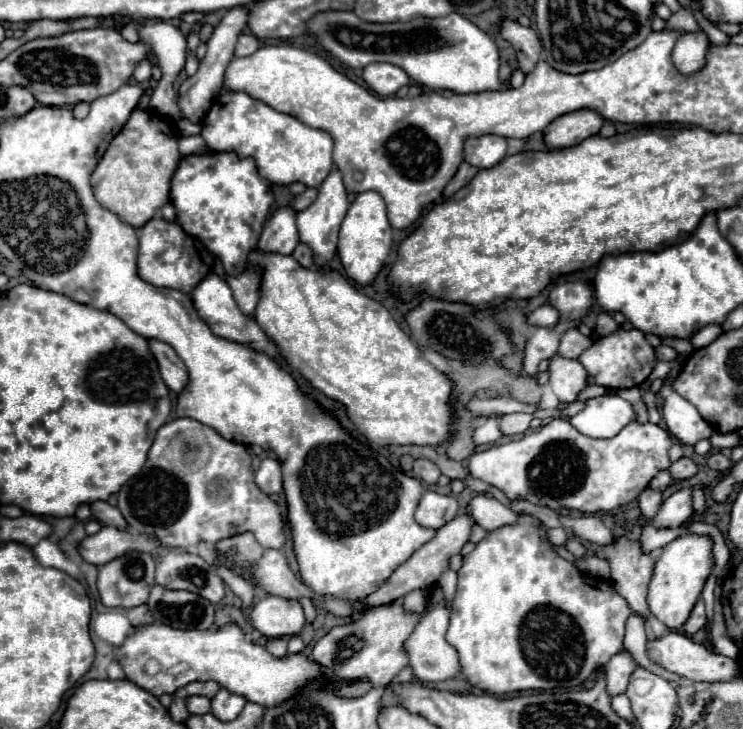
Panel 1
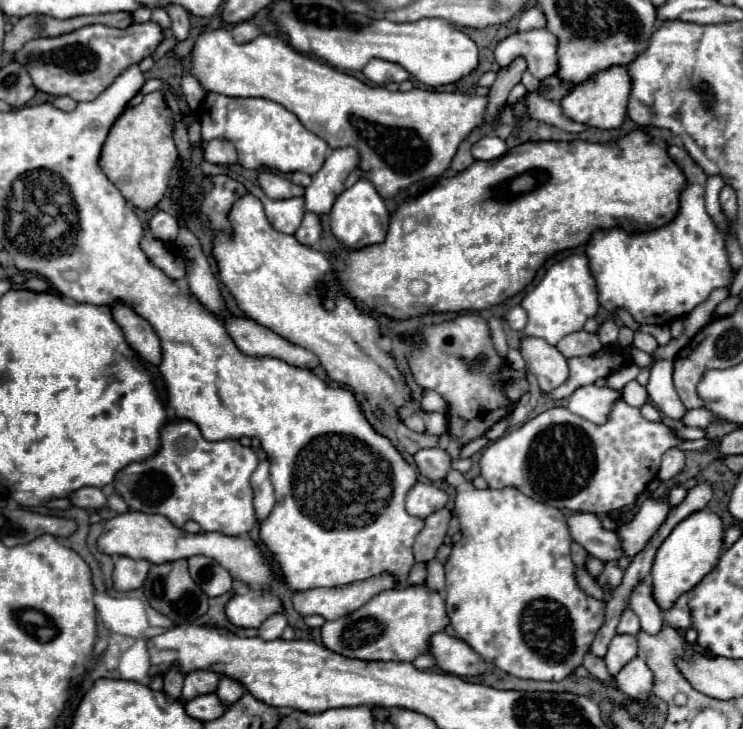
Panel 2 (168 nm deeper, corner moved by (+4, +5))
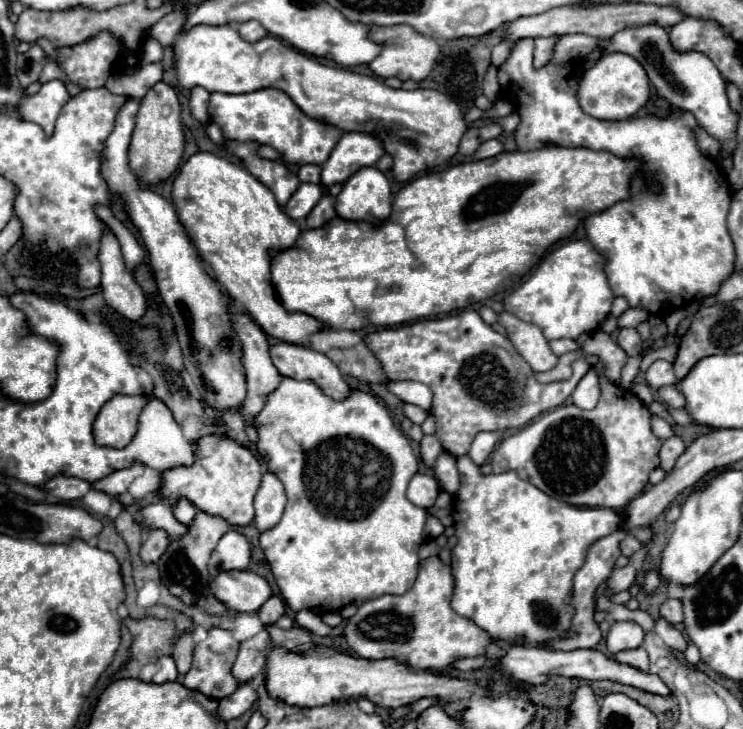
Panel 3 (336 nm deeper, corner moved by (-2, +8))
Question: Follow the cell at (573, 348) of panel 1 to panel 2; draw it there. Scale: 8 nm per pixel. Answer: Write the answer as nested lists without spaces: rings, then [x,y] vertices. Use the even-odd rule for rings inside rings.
[[[574,331],[558,341],[558,351],[564,357],[580,357],[580,355],[594,355],[596,351],[602,349],[602,343],[598,341],[596,333],[588,331]]]

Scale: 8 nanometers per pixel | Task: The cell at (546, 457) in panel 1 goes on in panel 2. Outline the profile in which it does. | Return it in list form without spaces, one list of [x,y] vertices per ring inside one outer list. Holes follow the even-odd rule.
[[[622,399],[614,405],[610,421],[606,425],[594,425],[582,417],[576,417],[566,407],[548,409],[534,419],[526,421],[526,425],[508,431],[508,435],[490,443],[480,457],[480,475],[488,481],[492,489],[516,487],[520,493],[546,503],[556,509],[568,509],[572,513],[610,513],[622,507],[628,507],[636,501],[636,497],[646,489],[648,481],[652,481],[660,469],[662,455],[678,445],[678,435],[674,429],[666,427],[662,421],[648,421],[642,417],[640,409],[626,405]]]

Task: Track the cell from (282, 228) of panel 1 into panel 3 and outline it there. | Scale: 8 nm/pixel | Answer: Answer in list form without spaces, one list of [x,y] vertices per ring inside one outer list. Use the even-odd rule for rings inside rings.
[[[304,182],[304,184],[298,186],[298,190],[288,200],[288,204],[284,206],[284,212],[292,220],[302,222],[310,214],[312,206],[316,206],[316,202],[322,198],[322,194],[324,194],[324,190],[322,190],[320,184],[308,184],[308,182]]]

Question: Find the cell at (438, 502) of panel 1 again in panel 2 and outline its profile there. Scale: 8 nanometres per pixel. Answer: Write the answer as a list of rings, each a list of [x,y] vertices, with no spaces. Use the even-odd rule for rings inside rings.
[[[416,483],[416,487],[412,487],[406,497],[406,511],[414,517],[426,519],[434,511],[446,507],[446,503],[448,503],[446,491],[434,487],[432,483]]]

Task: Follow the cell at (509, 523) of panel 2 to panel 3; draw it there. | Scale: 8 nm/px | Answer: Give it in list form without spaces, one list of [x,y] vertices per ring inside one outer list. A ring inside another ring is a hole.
[[[468,458],[458,460],[458,472],[462,486],[458,500],[454,498],[454,534],[458,544],[452,550],[452,570],[456,578],[452,608],[456,614],[470,618],[480,628],[488,630],[492,638],[512,642],[516,638],[528,640],[530,646],[544,640],[562,636],[572,620],[572,606],[568,604],[572,594],[572,578],[582,566],[588,548],[620,528],[620,516],[612,508],[578,508],[560,502],[528,480],[522,480],[516,470],[502,474],[480,474],[480,468]]]

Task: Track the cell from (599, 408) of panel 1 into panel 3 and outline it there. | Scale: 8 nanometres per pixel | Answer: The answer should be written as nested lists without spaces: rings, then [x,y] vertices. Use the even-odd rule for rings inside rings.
[[[588,370],[588,374],[578,382],[576,390],[572,392],[572,400],[576,406],[580,406],[584,410],[592,410],[592,406],[596,406],[598,398],[600,398],[598,374],[594,370]]]

